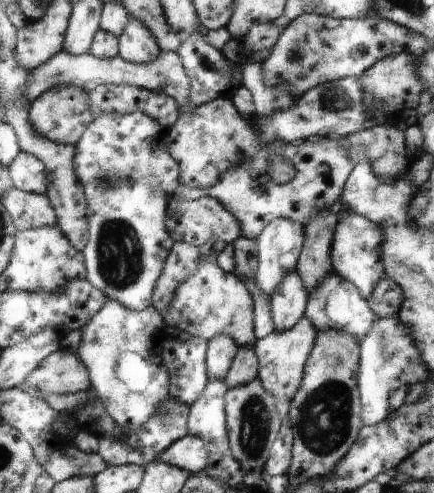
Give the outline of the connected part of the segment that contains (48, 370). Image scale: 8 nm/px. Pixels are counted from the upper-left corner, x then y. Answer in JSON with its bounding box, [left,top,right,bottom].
[26,351,92,395]

